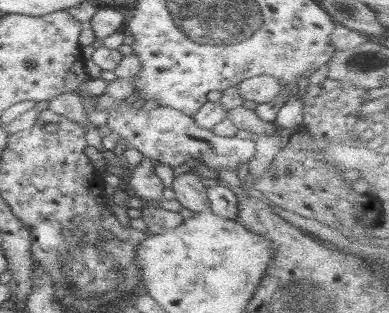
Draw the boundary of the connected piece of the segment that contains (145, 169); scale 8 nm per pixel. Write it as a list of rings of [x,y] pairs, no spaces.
[[[142,156],[137,166],[131,167],[132,173],[127,177],[128,186],[140,200],[154,201],[154,205],[160,203],[163,197],[165,185],[154,172],[157,163],[149,157]]]

